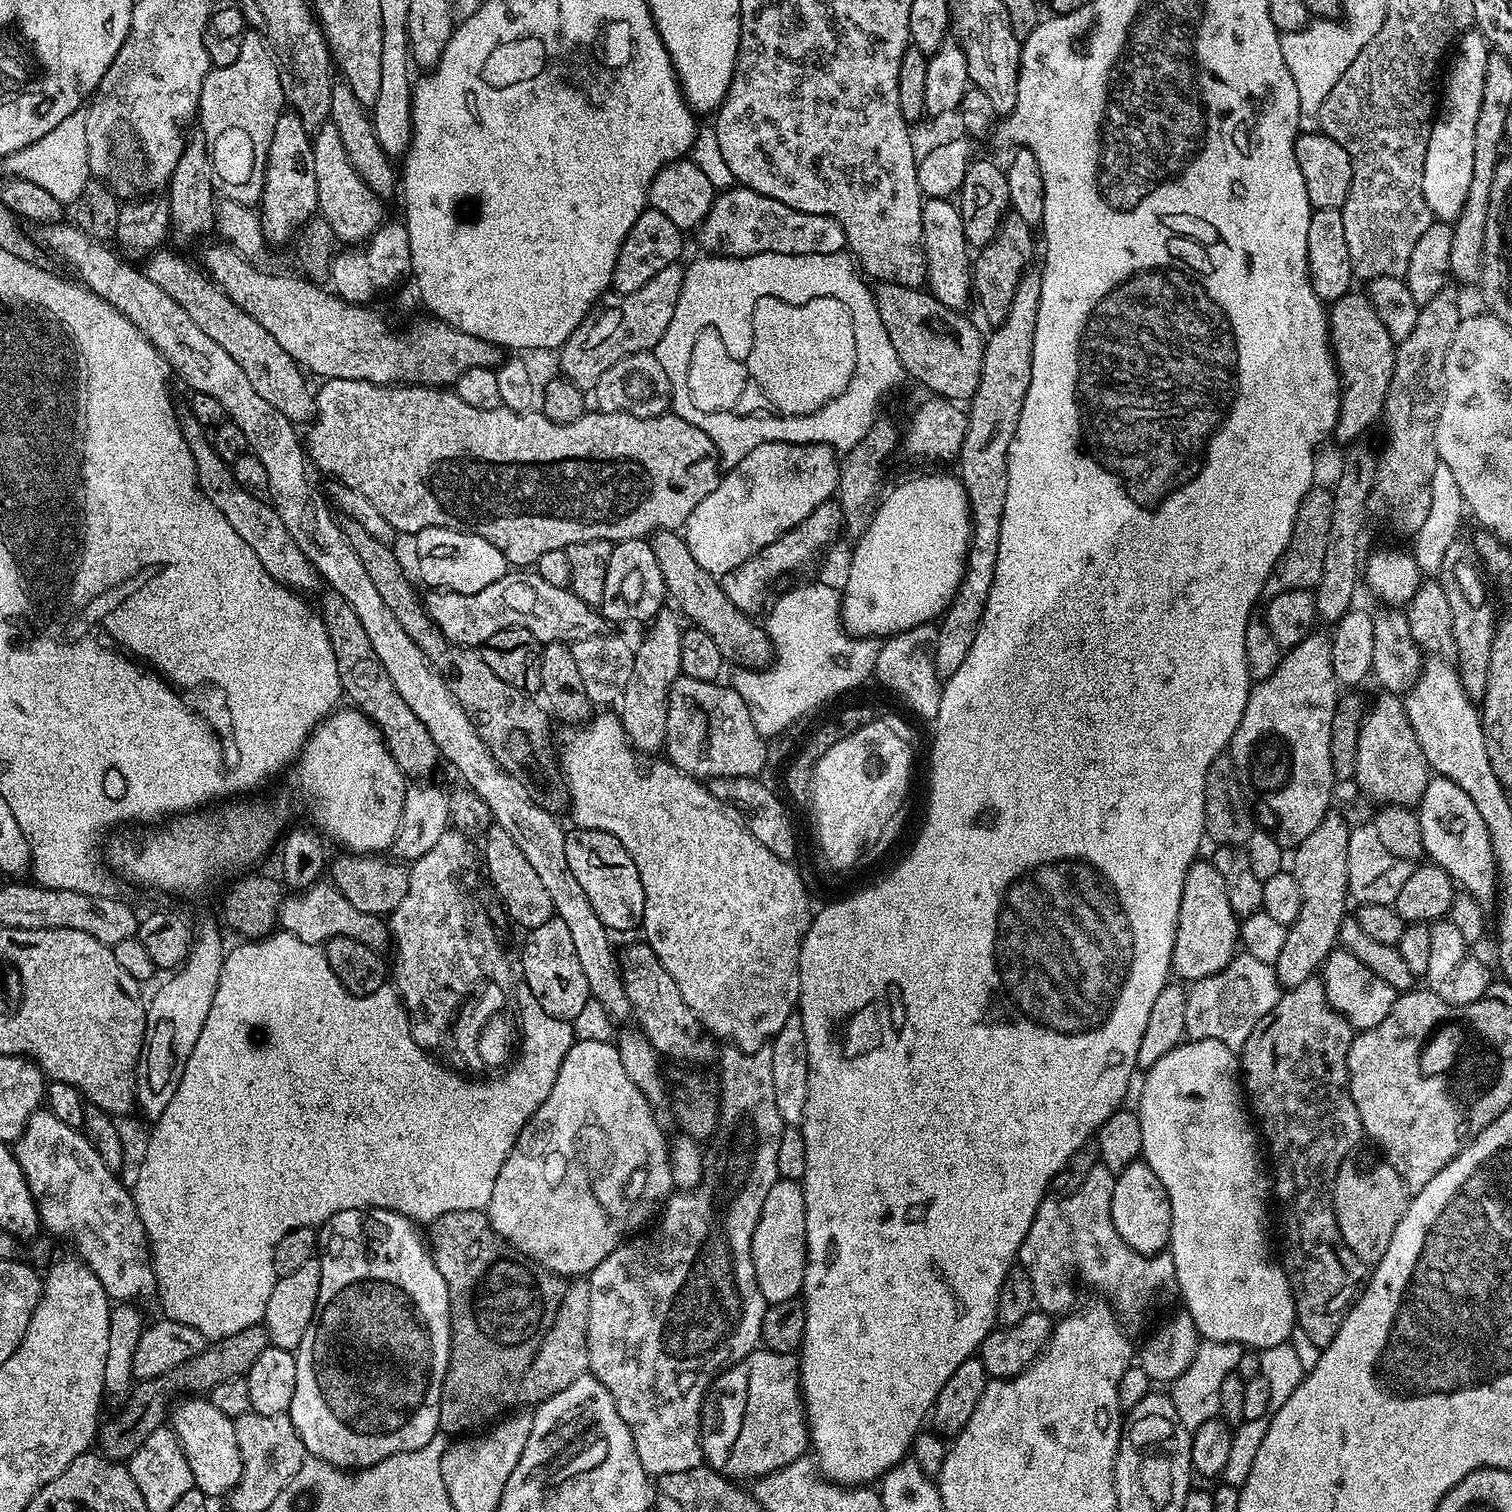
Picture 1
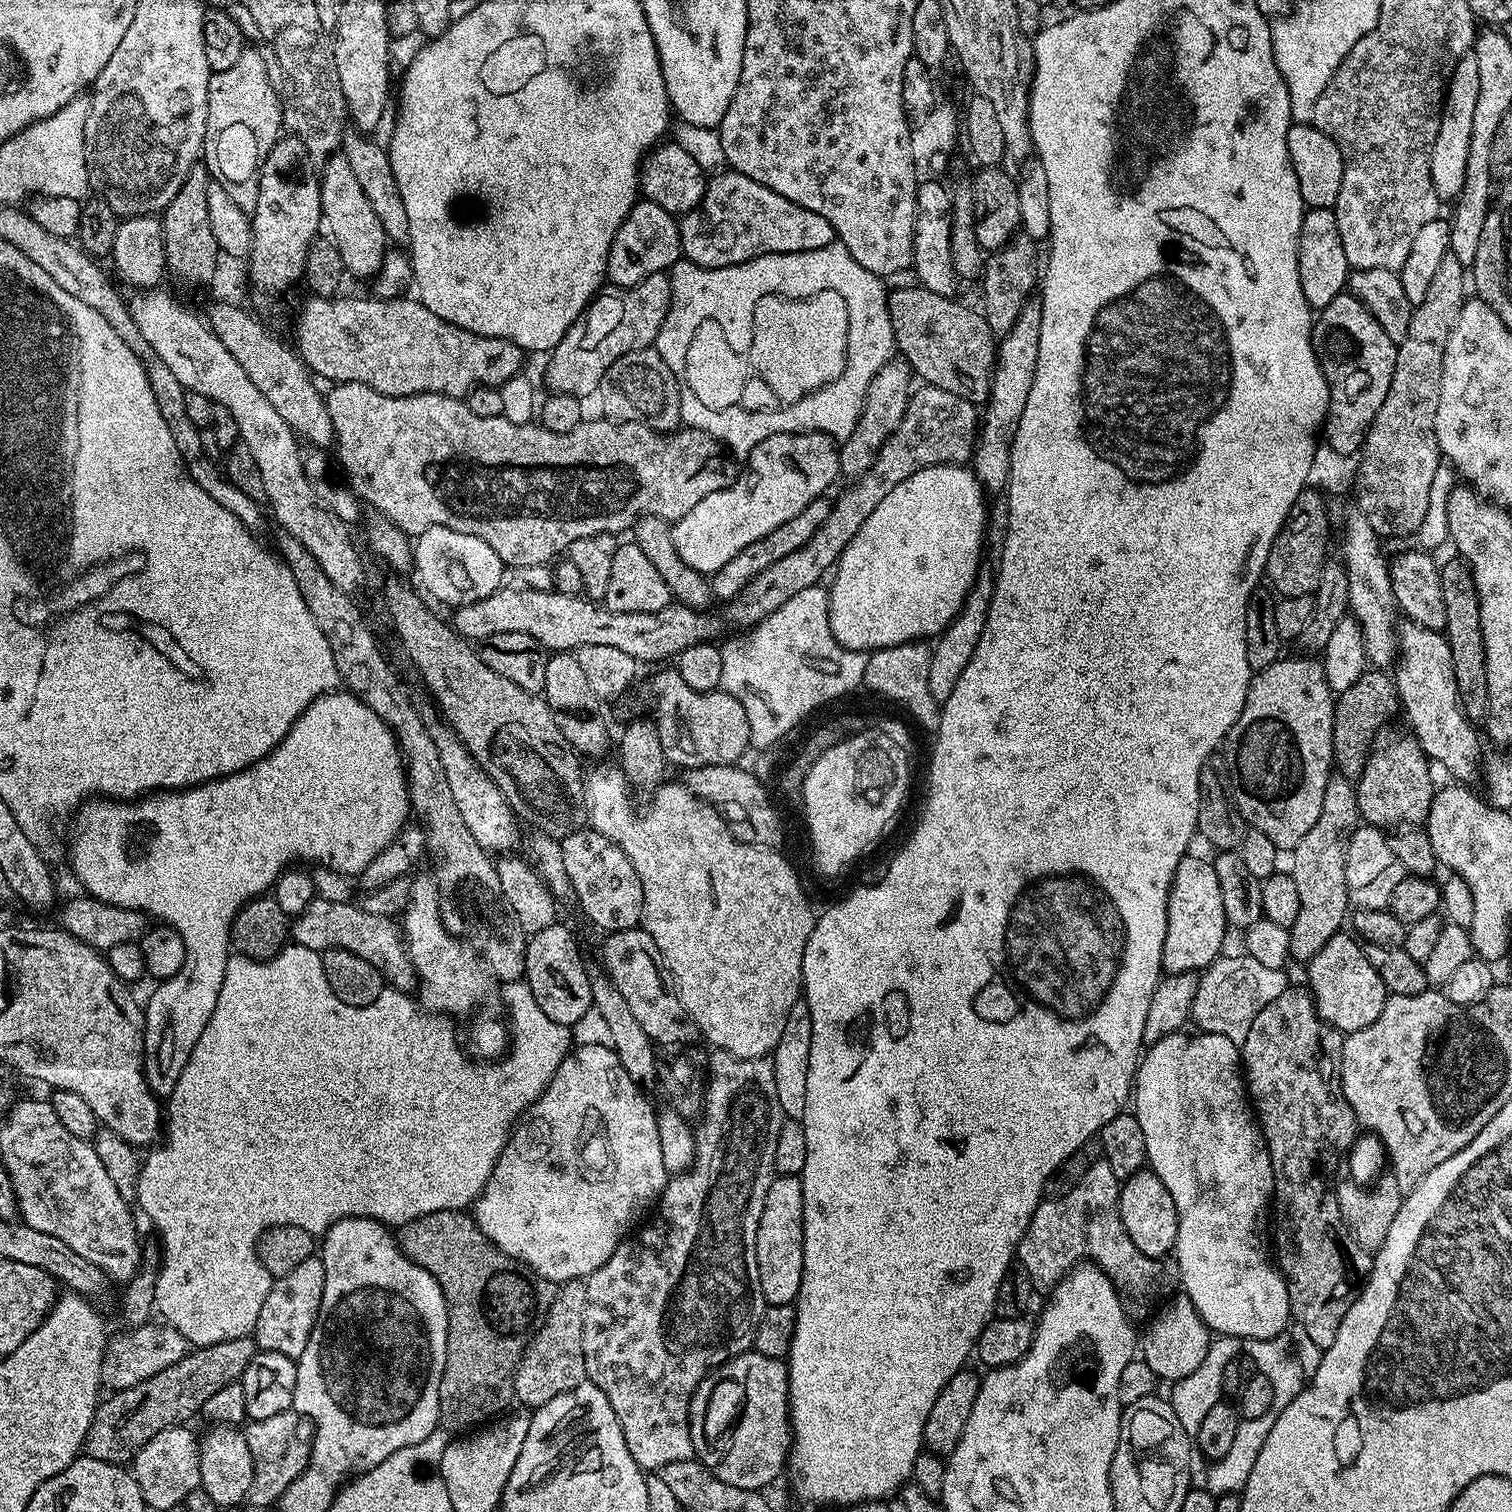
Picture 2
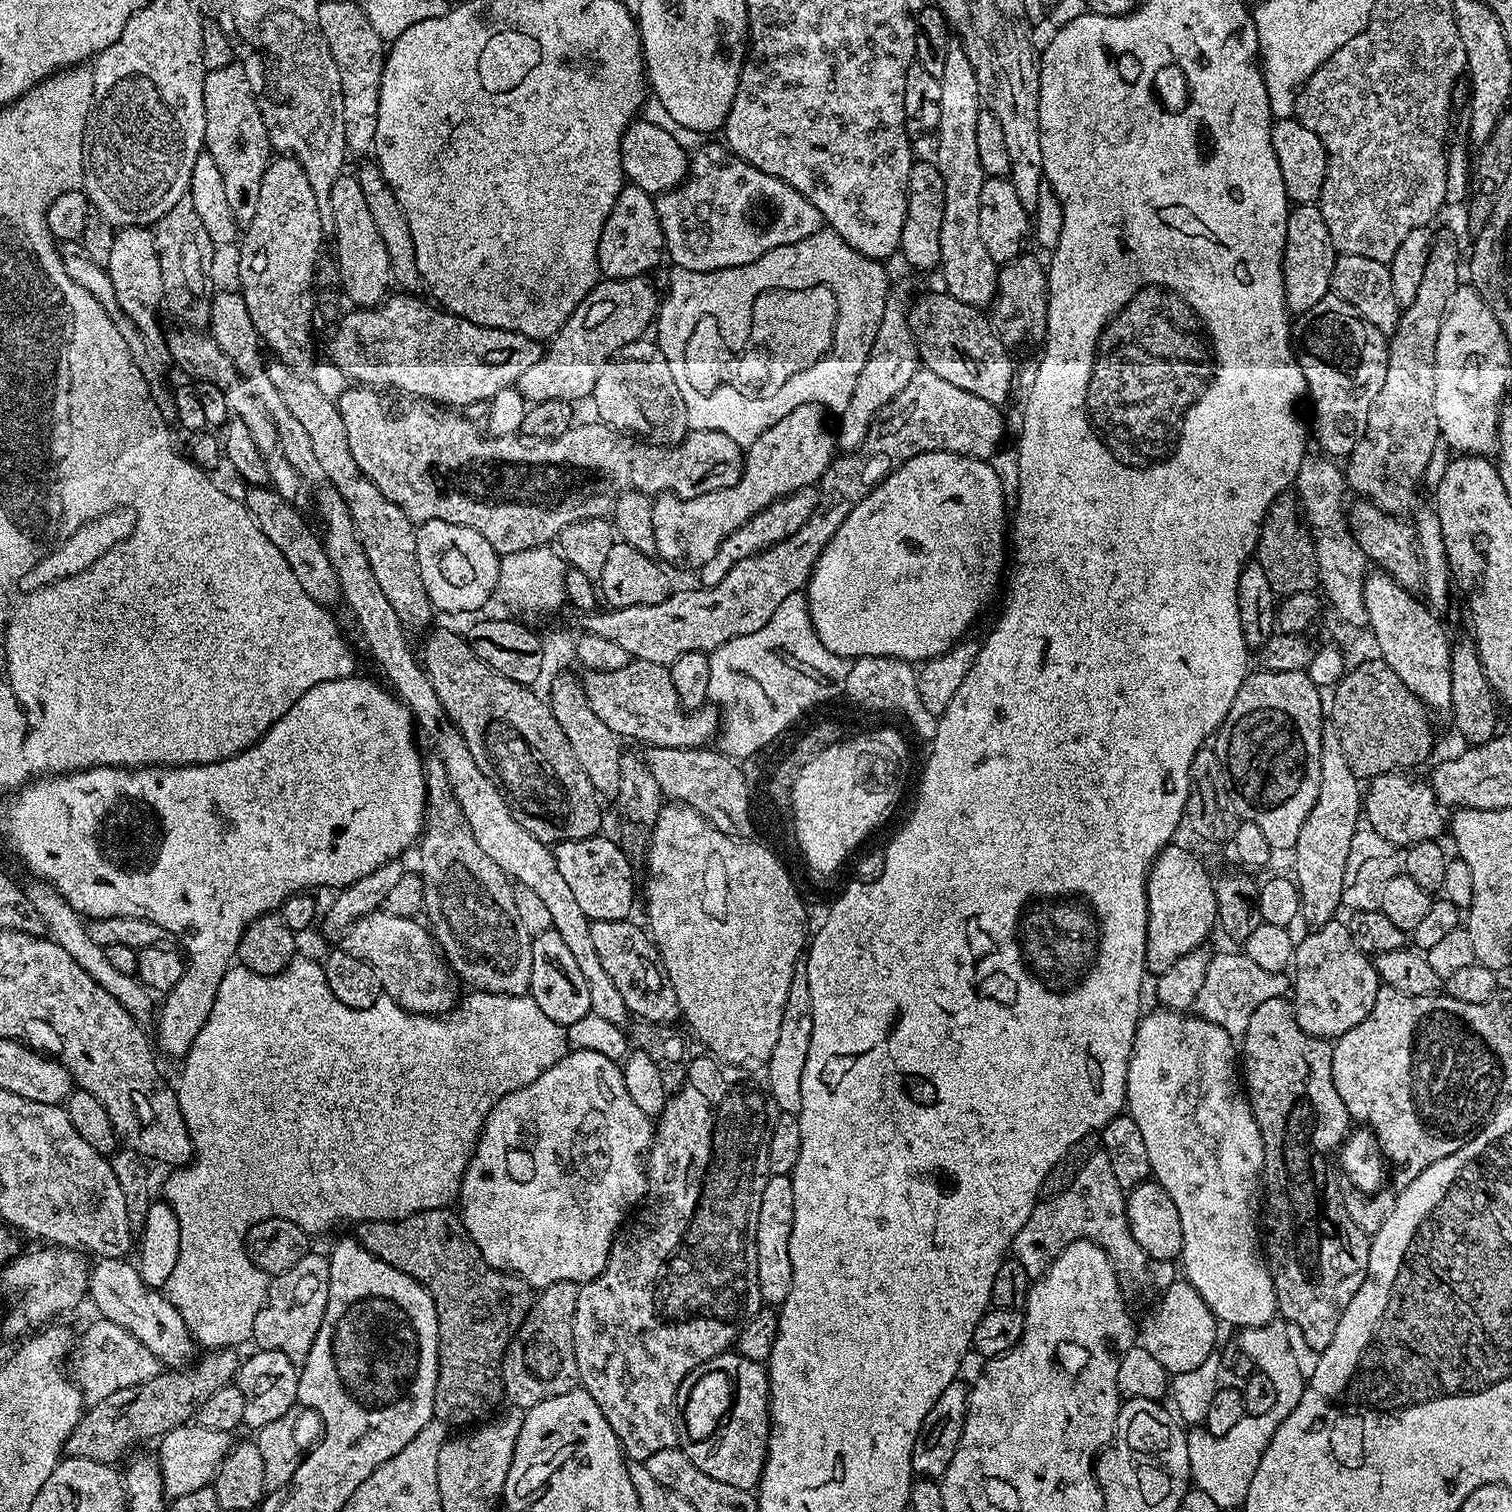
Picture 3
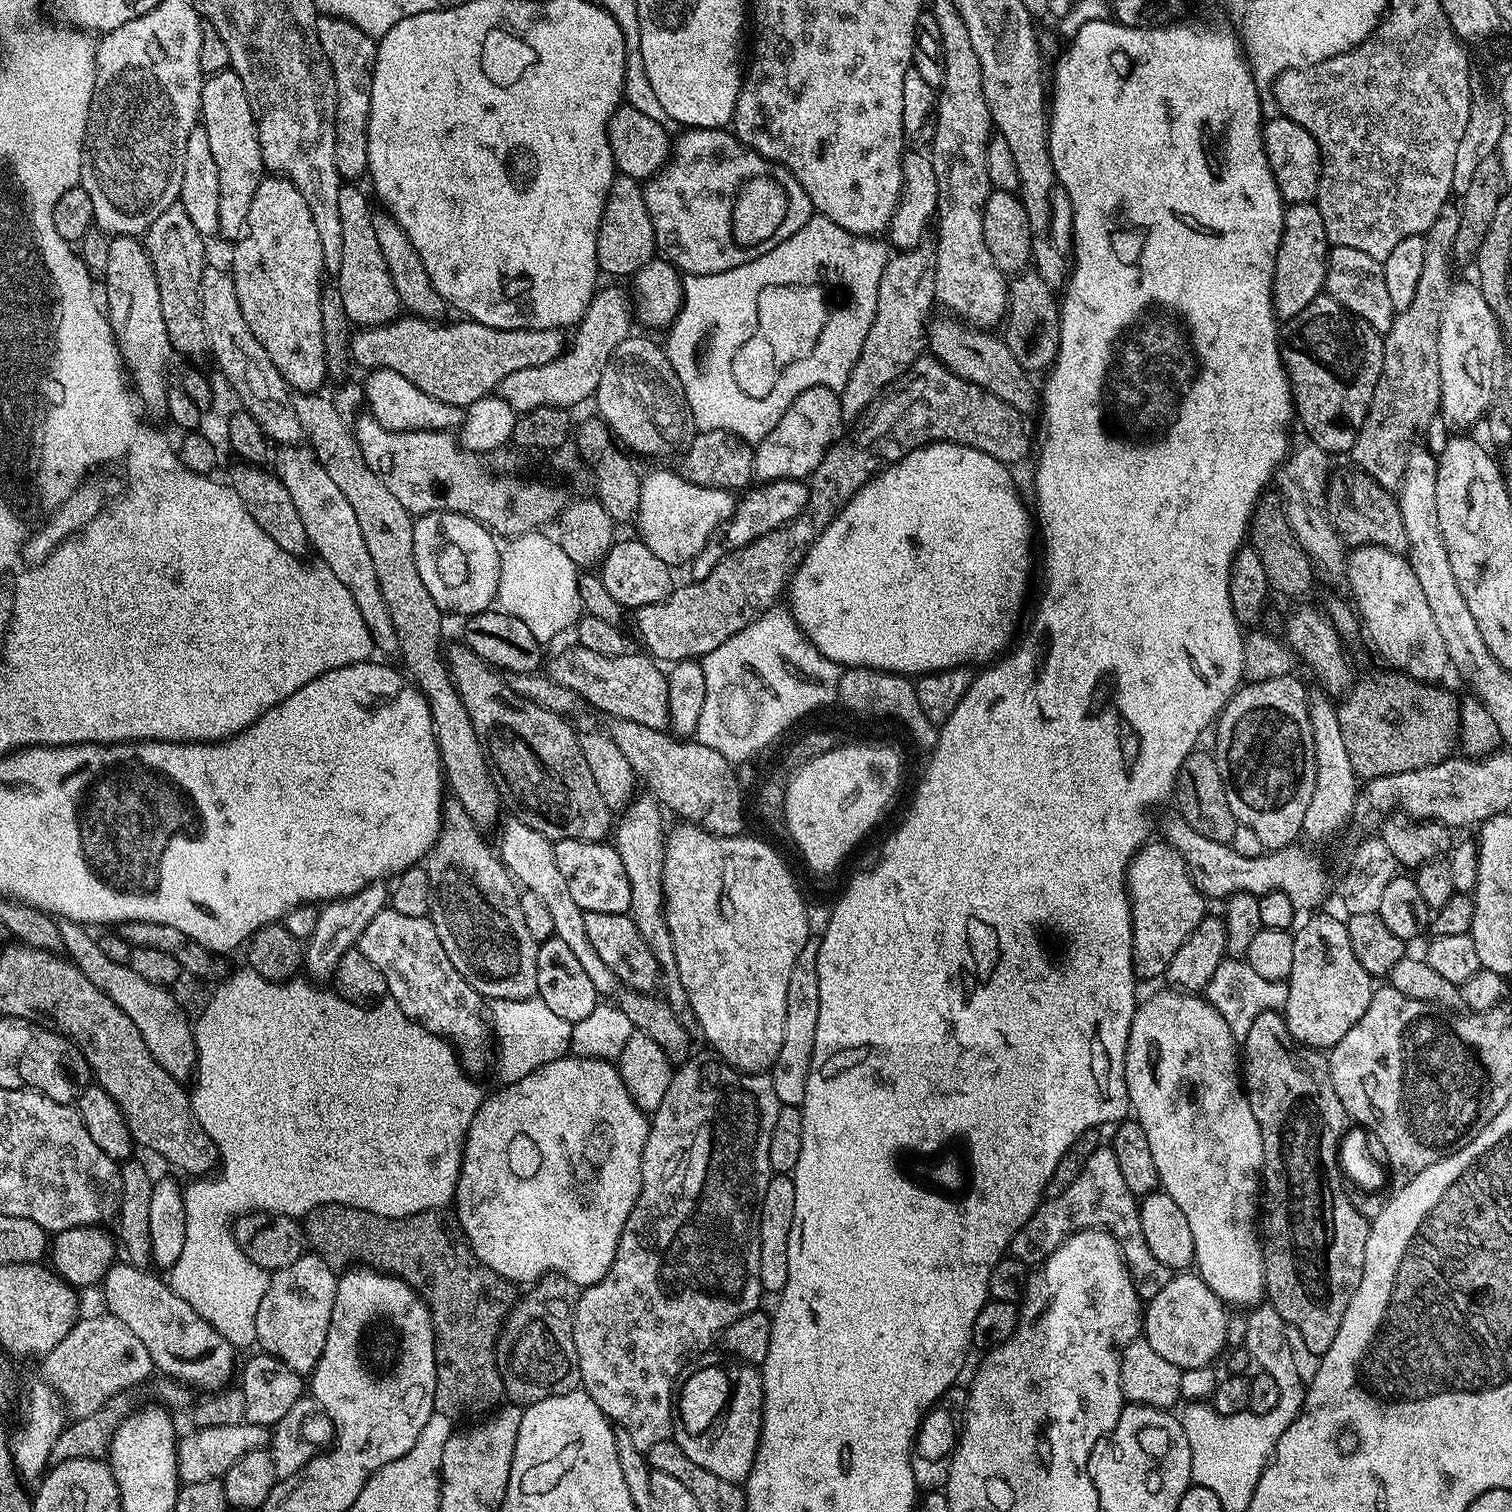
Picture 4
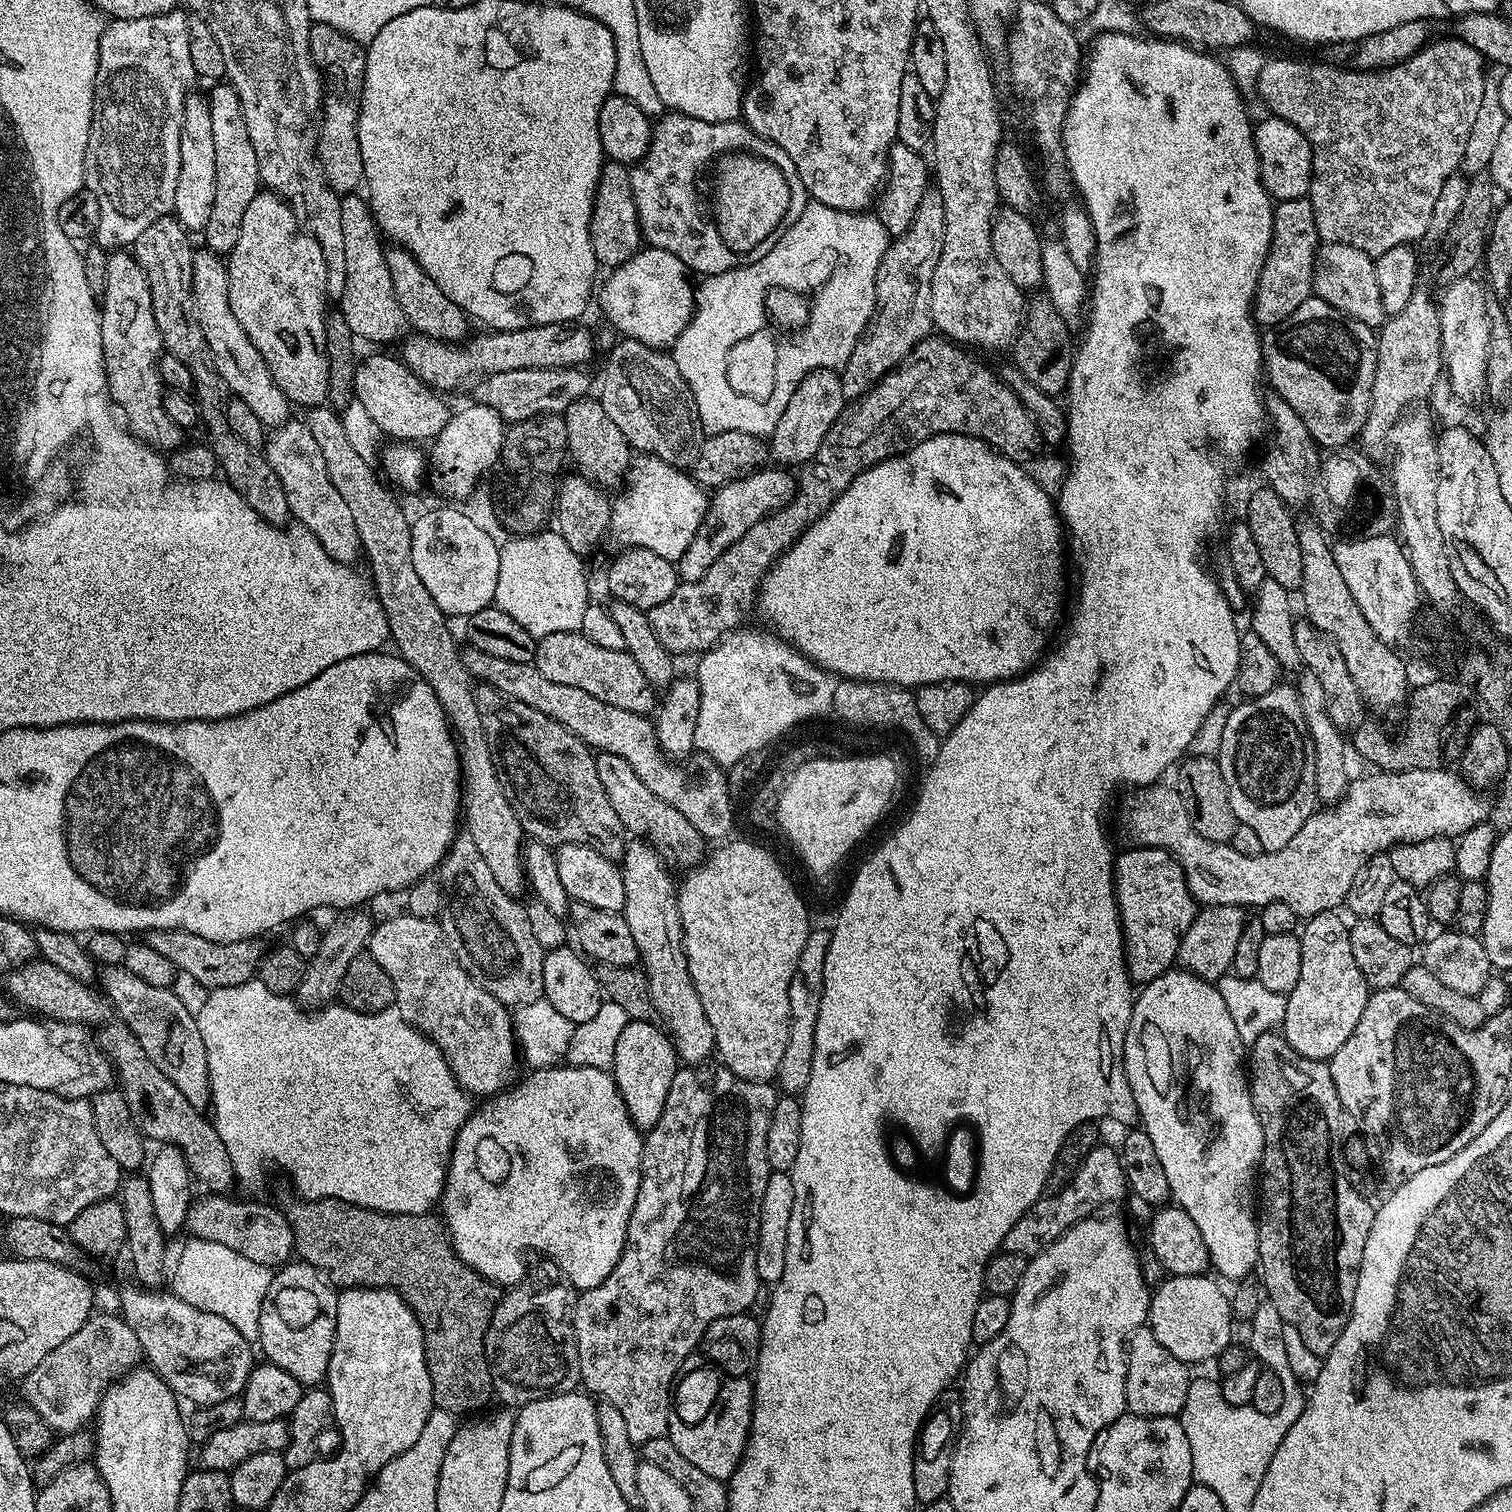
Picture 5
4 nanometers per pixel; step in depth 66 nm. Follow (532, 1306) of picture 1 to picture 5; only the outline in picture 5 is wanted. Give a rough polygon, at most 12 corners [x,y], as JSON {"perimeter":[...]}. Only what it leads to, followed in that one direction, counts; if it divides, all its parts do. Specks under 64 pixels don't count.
{"perimeter":[[282,1208],[295,1255],[337,1289],[394,1290],[424,1331],[433,1405],[494,1393],[502,1292],[432,1212]]}

